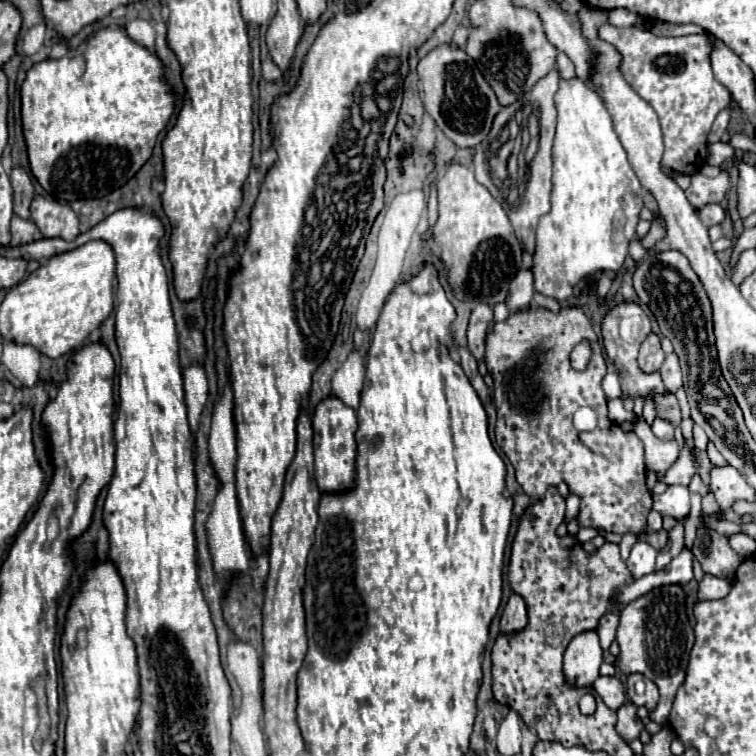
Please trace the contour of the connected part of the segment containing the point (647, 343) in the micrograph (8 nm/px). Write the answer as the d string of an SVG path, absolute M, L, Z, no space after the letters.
M651 333L651 335L641 343L639 357L637 357L639 369L643 369L643 373L655 373L655 371L661 367L663 359L665 359L665 353L663 353L663 349L661 349L659 337Z

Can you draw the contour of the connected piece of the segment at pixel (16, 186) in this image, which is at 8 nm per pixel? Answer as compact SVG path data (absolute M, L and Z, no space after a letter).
M21 165L13 167L11 183L13 183L13 191L15 191L15 197L13 197L15 199L15 215L29 219L29 205L35 197L35 189L33 189L33 183L31 183L27 171Z

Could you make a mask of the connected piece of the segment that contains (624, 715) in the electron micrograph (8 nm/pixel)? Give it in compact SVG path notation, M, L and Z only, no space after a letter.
M627 703L627 705L623 705L623 707L617 709L617 717L619 717L619 721L617 721L617 733L627 743L633 741L633 739L637 739L639 733L641 733L641 729L643 729L641 719L637 717L637 707L633 703Z

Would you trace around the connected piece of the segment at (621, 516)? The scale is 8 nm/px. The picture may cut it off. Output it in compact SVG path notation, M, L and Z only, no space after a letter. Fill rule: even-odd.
M531 307L529 311L515 311L503 323L495 323L493 331L487 331L485 337L485 363L487 369L493 371L495 381L495 407L497 407L497 425L495 425L495 439L501 451L505 451L507 459L515 467L515 475L523 491L533 497L541 499L549 485L559 485L565 481L569 491L581 497L579 521L581 527L597 527L613 533L637 533L639 539L653 545L657 551L667 545L667 531L659 533L645 533L647 515L651 511L651 495L645 487L645 461L643 461L643 443L631 431L623 433L619 425L607 419L605 395L603 395L602 381L607 373L607 364L602 343L595 335L591 321L579 307L565 307L559 313L551 313L541 307ZM589 339L593 345L593 359L585 371L575 371L569 363L571 349L581 341ZM579 407L591 407L599 423L593 431L577 431L573 425L573 415Z

